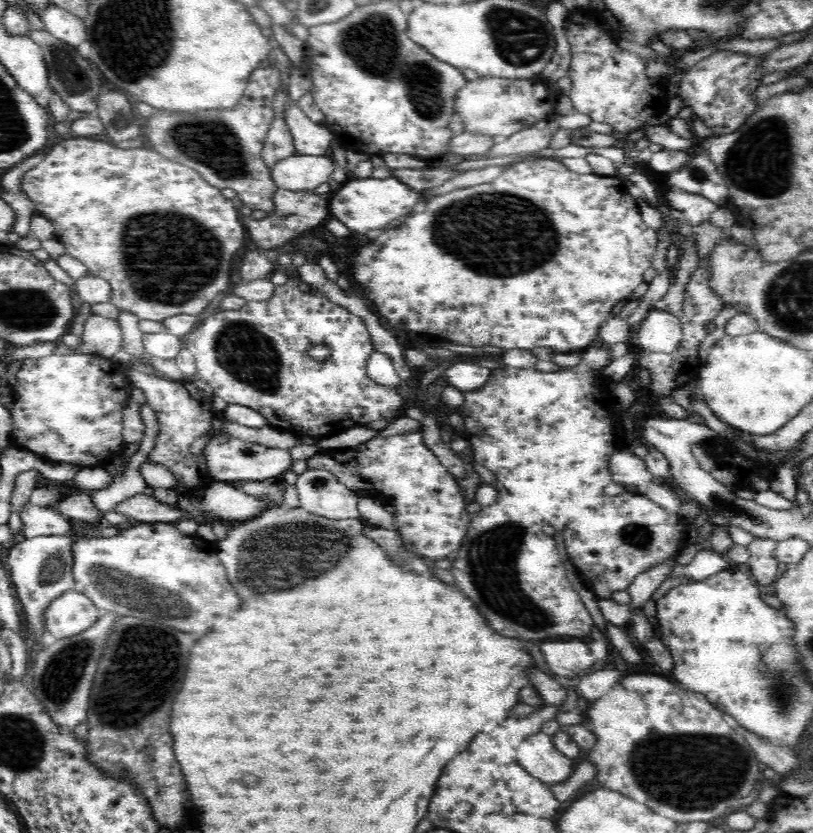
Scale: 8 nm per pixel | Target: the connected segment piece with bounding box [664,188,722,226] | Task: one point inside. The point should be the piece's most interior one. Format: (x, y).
(698, 209)

